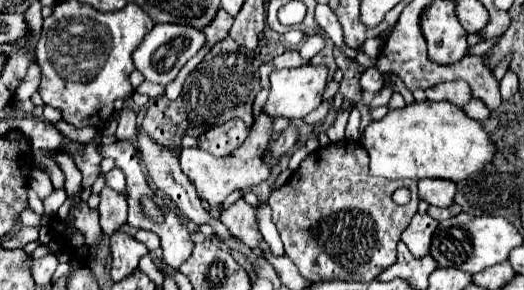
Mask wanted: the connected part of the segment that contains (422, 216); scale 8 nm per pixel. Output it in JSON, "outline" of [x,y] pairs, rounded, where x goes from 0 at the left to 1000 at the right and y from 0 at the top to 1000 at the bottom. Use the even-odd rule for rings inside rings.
{"outline":[[[796,734],[788,748],[788,762],[781,769],[781,783],[769,797],[765,831],[777,838],[781,866],[792,886],[811,886],[811,879],[819,879],[823,824],[826,824],[834,776],[838,769],[830,755],[823,755],[815,734]]]}

